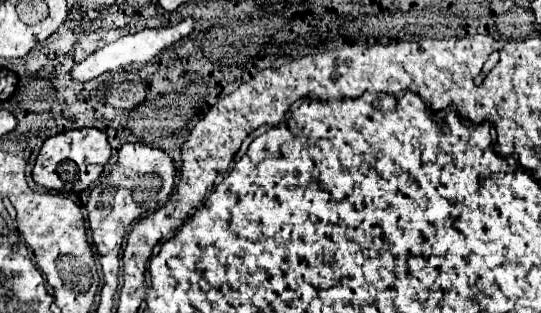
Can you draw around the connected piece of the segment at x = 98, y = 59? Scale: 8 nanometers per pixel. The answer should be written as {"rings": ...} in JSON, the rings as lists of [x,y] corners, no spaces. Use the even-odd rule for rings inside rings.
{"rings":[[[185,18],[185,20],[179,22],[177,26],[145,28],[145,30],[141,30],[141,32],[137,32],[137,34],[123,36],[123,38],[119,38],[117,42],[111,42],[111,44],[107,44],[105,48],[101,48],[101,50],[97,50],[95,54],[91,54],[91,56],[85,58],[81,64],[77,64],[77,66],[73,68],[73,78],[79,80],[79,82],[85,82],[85,80],[97,78],[97,76],[103,74],[103,72],[109,72],[109,70],[115,70],[115,68],[123,68],[123,66],[133,64],[133,62],[145,64],[145,62],[153,60],[163,48],[167,48],[167,46],[179,42],[181,38],[189,36],[189,34],[193,32],[193,28],[195,28],[195,20],[193,20],[193,18]]]}

